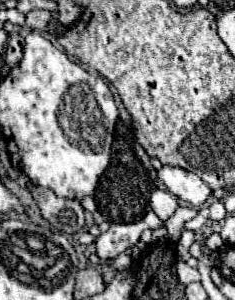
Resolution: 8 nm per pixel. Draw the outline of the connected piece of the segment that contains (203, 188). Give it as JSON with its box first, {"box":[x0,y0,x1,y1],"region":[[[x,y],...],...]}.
{"box":[158,165,210,205],"region":[[[162,165],[158,169],[158,179],[168,187],[172,195],[178,199],[190,203],[190,205],[202,205],[210,197],[210,187],[192,171],[186,171],[182,167]]]}

